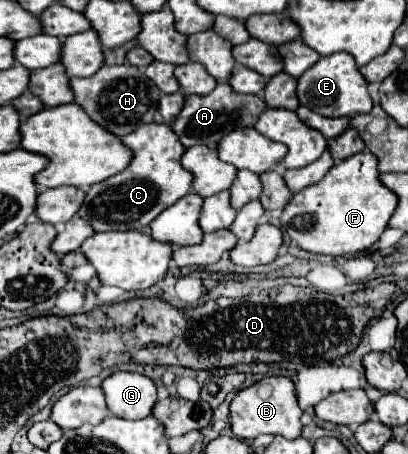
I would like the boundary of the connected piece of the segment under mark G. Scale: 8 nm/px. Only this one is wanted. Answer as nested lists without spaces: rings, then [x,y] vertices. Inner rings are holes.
[[[115,372],[101,384],[109,410],[119,418],[147,418],[157,402],[157,386],[137,372]]]

